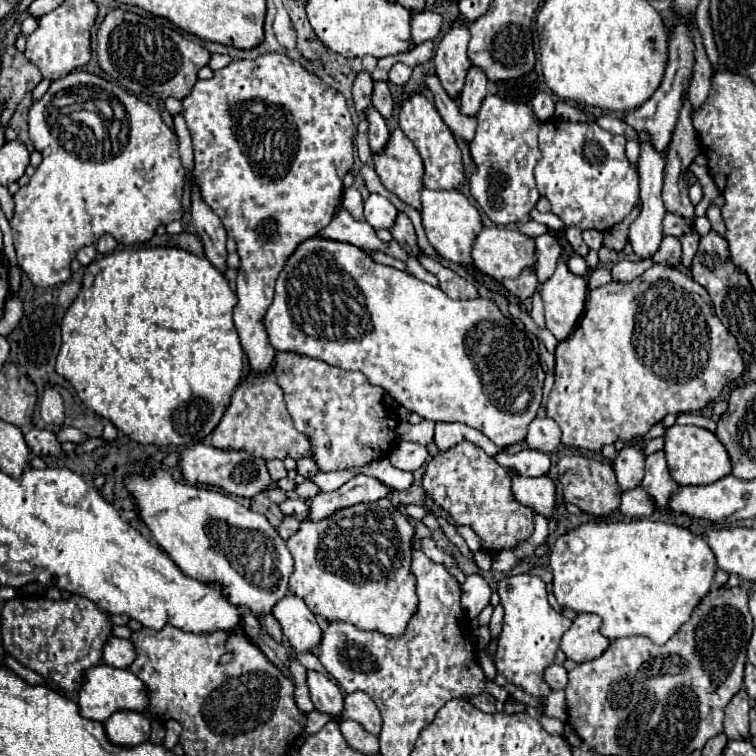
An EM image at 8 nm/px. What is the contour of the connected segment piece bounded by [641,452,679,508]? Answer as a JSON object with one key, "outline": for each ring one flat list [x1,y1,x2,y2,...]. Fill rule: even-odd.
{"outline":[[655,452,655,454,647,456,645,478,643,478,641,486,651,494,657,508,667,508,669,494,679,490,679,484,673,482,673,478,669,476,663,452]]}

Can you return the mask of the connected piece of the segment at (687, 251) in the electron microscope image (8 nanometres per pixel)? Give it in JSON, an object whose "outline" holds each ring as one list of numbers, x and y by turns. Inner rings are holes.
{"outline":[[691,228,687,234,681,236,681,244,683,244,683,256,681,256,681,264,685,268,691,266,691,260,695,256,695,250,697,250,697,244,699,244,699,234,695,228]]}

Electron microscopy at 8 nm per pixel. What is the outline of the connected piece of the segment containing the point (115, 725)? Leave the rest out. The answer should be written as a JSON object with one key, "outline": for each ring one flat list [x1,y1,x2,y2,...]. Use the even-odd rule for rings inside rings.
{"outline":[[119,710,105,722,105,732,115,746,133,748,149,740,151,722,141,712]]}

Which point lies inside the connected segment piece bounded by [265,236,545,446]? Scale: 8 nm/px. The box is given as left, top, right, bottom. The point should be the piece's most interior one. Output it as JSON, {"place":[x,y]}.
{"place":[448,360]}

